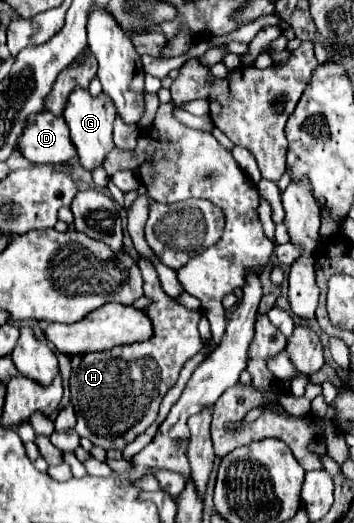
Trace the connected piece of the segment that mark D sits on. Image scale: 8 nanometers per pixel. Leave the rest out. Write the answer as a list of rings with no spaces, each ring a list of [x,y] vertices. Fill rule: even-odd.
[[[40,112],[28,120],[18,148],[32,164],[62,164],[76,158],[66,120],[50,112]]]

